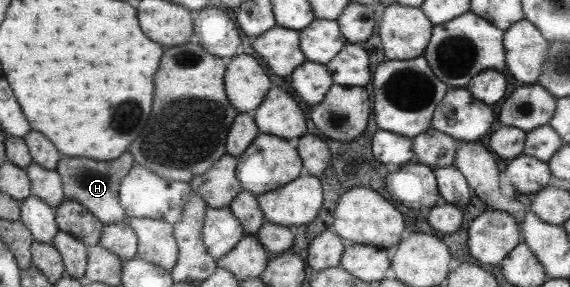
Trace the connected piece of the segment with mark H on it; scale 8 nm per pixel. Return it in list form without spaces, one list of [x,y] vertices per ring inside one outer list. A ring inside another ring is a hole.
[[[125,152],[115,160],[101,160],[101,162],[93,159],[84,159],[83,162],[79,162],[79,160],[82,159],[60,155],[59,161],[57,161],[55,170],[61,181],[65,200],[77,201],[103,225],[125,222],[125,210],[121,208],[118,198],[119,183],[121,183],[123,176],[129,172],[133,158]],[[83,164],[85,164],[85,168],[83,168]]]

